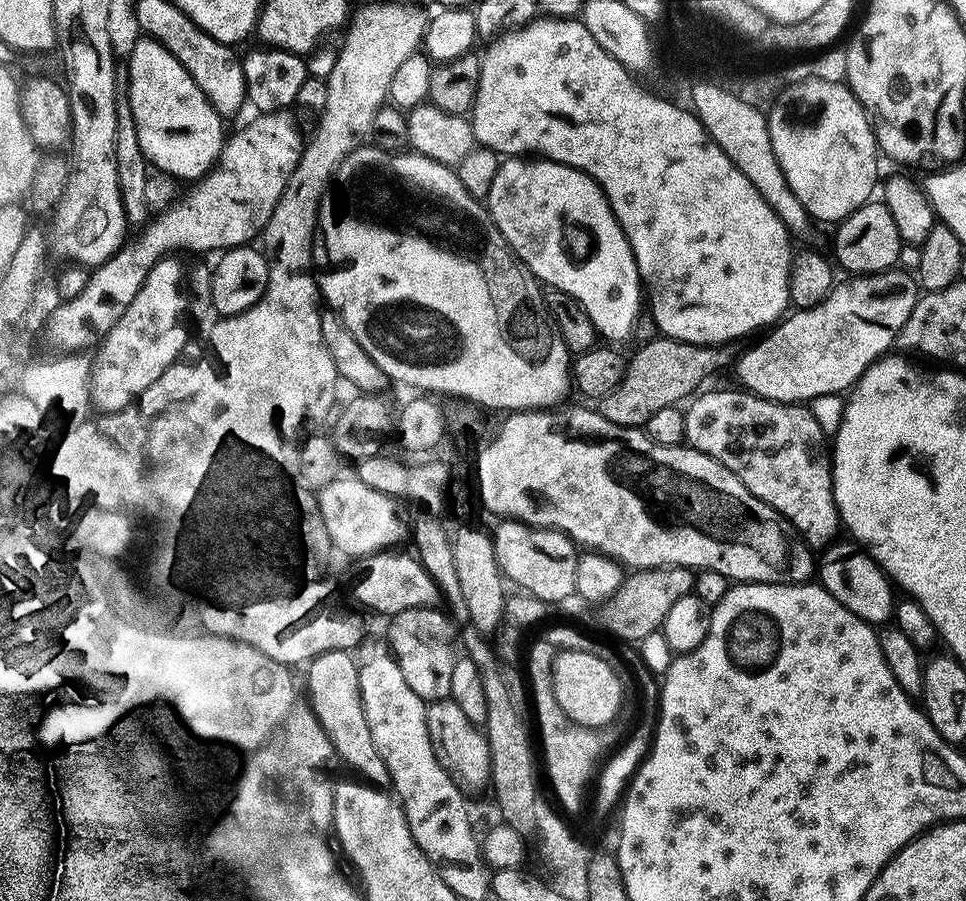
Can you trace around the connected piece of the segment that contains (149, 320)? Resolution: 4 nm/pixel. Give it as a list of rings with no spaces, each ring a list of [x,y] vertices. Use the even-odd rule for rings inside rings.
[[[165,258],[158,266],[154,266],[138,298],[134,298],[130,310],[126,310],[122,322],[118,322],[118,326],[114,326],[114,330],[106,337],[104,349],[101,351],[103,354],[100,364],[98,360],[93,377],[92,399],[99,411],[101,408],[104,412],[124,414],[128,407],[131,409],[155,384],[159,383],[160,379],[183,357],[180,355],[188,344],[189,316],[190,300],[189,297],[184,297],[184,268],[176,261],[176,258]]]

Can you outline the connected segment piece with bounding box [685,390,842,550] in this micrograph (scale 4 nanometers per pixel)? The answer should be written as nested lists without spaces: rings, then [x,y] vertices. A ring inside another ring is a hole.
[[[735,390],[736,392],[708,392],[697,395],[691,401],[692,409],[687,409],[685,418],[685,434],[686,440],[691,447],[697,448],[700,452],[710,454],[710,458],[721,462],[728,470],[738,475],[738,478],[746,486],[754,496],[762,502],[770,505],[785,521],[796,531],[813,549],[827,549],[836,539],[836,527],[841,527],[842,521],[840,513],[836,510],[836,484],[832,480],[832,465],[829,451],[825,450],[828,437],[824,431],[818,426],[818,418],[814,418],[811,407],[803,405],[785,405],[773,404],[770,400],[761,400],[760,397],[751,395],[743,390]]]

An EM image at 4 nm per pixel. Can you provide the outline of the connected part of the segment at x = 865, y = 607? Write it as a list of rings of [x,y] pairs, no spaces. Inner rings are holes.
[[[851,543],[839,544],[827,549],[828,557],[824,565],[821,563],[818,568],[819,583],[831,596],[838,598],[838,602],[842,602],[850,614],[862,618],[862,622],[873,626],[887,625],[893,619],[898,603],[898,596],[892,593],[893,581],[867,551],[857,550]]]

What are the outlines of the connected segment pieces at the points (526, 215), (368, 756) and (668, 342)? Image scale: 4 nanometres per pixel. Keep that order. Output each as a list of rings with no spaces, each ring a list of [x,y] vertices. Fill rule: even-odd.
[[[508,158],[500,165],[493,189],[486,199],[496,228],[504,240],[514,245],[517,259],[541,285],[564,292],[584,307],[597,333],[613,345],[620,346],[636,332],[640,311],[646,308],[646,292],[642,287],[634,250],[606,198],[592,177],[579,168],[567,168],[543,158]]]
[[[323,652],[316,657],[306,669],[302,680],[304,706],[307,715],[312,715],[312,720],[322,730],[326,739],[340,756],[345,756],[347,767],[357,768],[364,776],[372,776],[376,780],[385,781],[388,776],[386,762],[382,762],[382,754],[378,750],[378,742],[374,742],[374,734],[363,713],[360,712],[360,673],[356,670],[355,659],[347,652]]]
[[[657,337],[656,340],[648,343],[646,346],[642,347],[634,356],[629,359],[627,372],[625,374],[624,380],[621,382],[621,386],[617,388],[617,390],[614,391],[612,395],[608,395],[605,399],[599,401],[598,404],[598,411],[603,414],[603,417],[606,418],[607,421],[610,421],[614,423],[615,425],[622,426],[623,428],[644,428],[647,427],[648,423],[658,414],[658,412],[662,412],[662,410],[666,410],[668,408],[677,407],[678,405],[682,404],[682,400],[691,399],[692,397],[695,397],[700,391],[700,386],[712,375],[722,372],[726,369],[728,371],[730,369],[733,369],[737,363],[737,361],[740,359],[741,356],[744,355],[746,351],[746,346],[743,341],[736,341],[734,343],[728,343],[728,344],[719,344],[714,347],[700,347],[697,344],[690,344],[690,343],[682,343],[678,342],[677,340],[672,340],[668,337]]]

